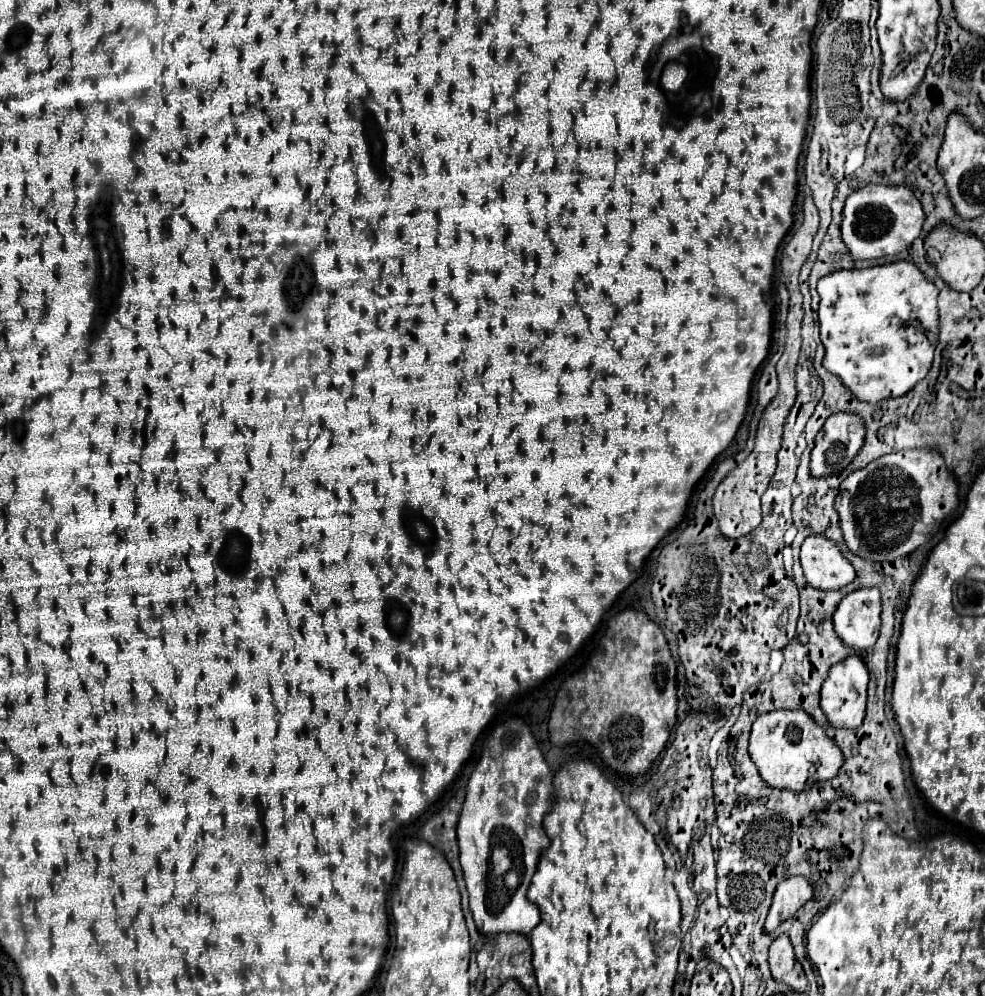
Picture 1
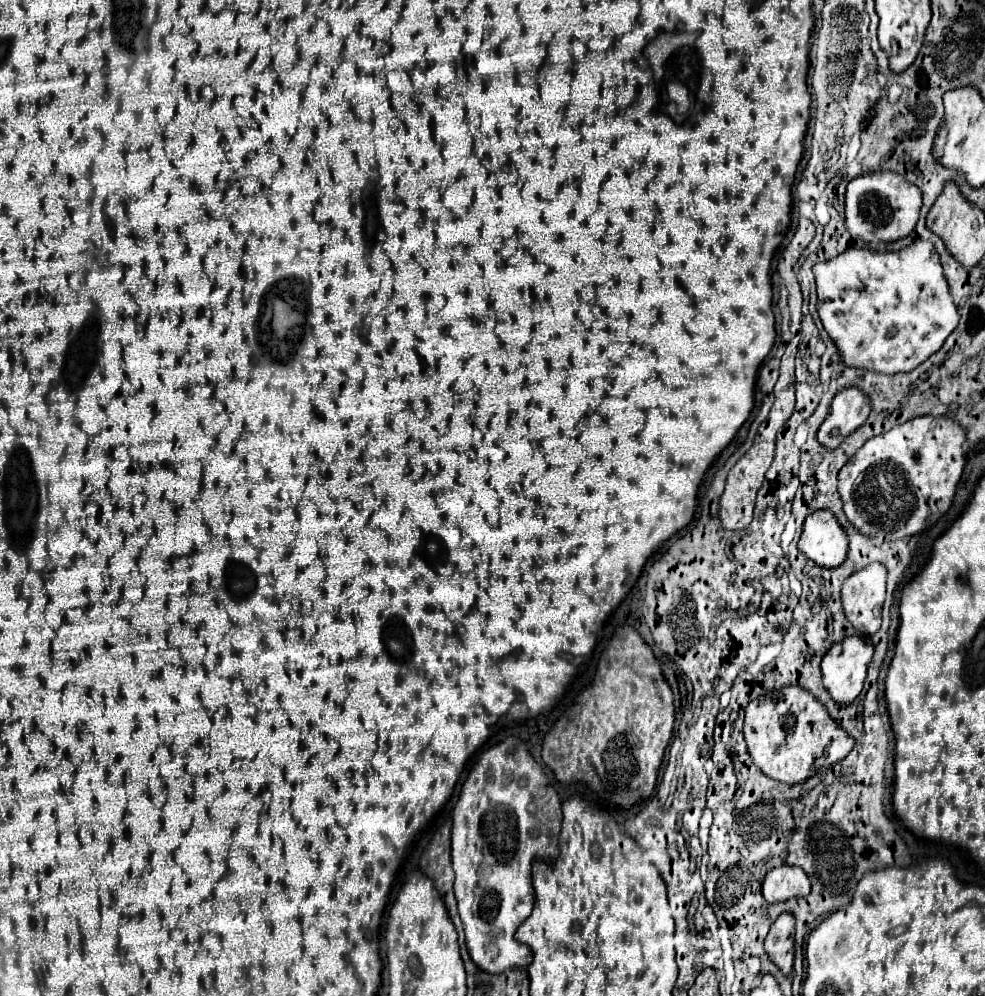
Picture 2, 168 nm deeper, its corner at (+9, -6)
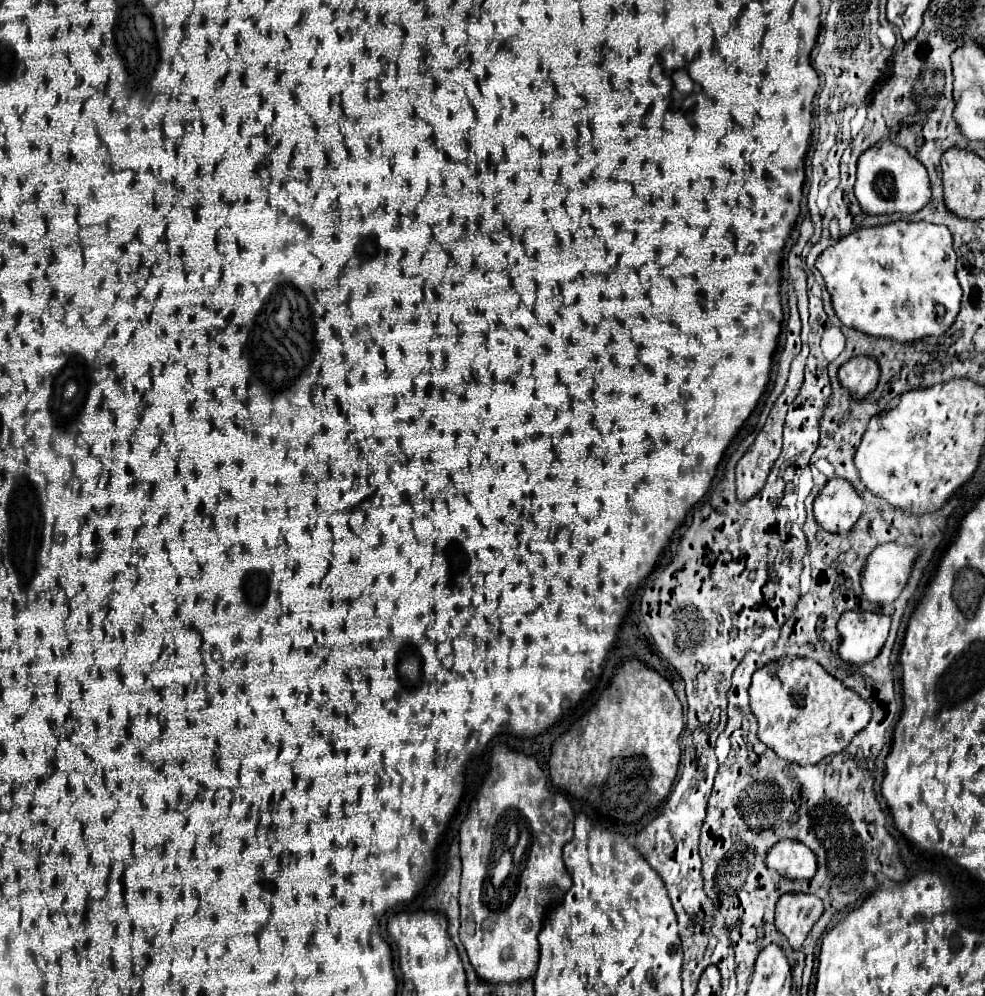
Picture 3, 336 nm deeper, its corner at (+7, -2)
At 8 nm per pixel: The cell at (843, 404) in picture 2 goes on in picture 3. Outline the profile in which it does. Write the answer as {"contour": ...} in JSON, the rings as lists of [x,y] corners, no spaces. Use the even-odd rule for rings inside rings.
{"contour":[[[874,356],[852,358],[844,362],[842,368],[838,370],[838,378],[842,386],[848,388],[850,394],[856,396],[856,400],[866,398],[872,392],[872,388],[876,388],[878,376],[880,376],[880,370]]]}

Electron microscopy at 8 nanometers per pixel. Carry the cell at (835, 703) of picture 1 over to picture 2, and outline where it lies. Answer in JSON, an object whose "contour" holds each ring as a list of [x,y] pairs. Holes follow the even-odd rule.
{"contour":[[[852,636],[834,644],[822,660],[822,684],[834,704],[852,704],[864,684],[868,662],[872,660],[870,638]]]}

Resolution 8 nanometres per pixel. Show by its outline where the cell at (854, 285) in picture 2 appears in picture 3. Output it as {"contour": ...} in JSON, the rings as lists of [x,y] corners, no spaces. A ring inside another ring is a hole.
{"contour":[[[898,220],[872,228],[858,228],[828,246],[818,256],[816,268],[826,282],[840,322],[870,336],[888,336],[900,342],[940,336],[950,328],[960,310],[962,290],[956,280],[956,252],[952,250],[952,234],[946,226]]]}

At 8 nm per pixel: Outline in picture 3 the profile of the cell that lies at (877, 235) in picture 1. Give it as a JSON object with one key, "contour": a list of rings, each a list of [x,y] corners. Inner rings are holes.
{"contour":[[[886,138],[860,154],[854,192],[866,214],[914,214],[930,200],[930,178],[920,160]]]}

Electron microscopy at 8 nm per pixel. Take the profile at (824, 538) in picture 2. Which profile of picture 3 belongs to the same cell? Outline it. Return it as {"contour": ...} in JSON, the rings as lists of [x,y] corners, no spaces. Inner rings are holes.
{"contour":[[[830,478],[814,502],[814,516],[828,532],[850,532],[862,510],[860,494],[844,478]]]}

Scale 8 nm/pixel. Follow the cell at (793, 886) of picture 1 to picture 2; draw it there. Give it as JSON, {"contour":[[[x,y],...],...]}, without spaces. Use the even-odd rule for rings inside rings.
{"contour":[[[780,866],[766,874],[762,882],[762,894],[768,904],[784,902],[788,898],[800,898],[810,894],[810,880],[798,866]]]}

